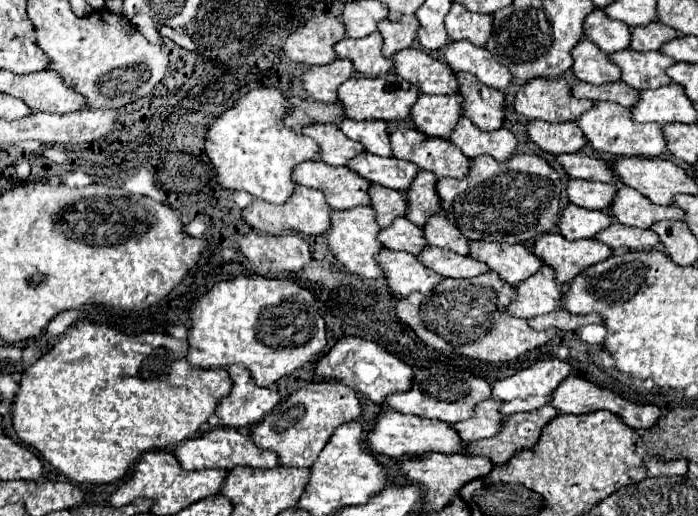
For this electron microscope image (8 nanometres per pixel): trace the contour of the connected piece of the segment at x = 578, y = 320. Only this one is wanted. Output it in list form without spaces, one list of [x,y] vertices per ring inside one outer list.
[[[555,310],[555,312],[549,312],[549,314],[543,314],[543,316],[535,316],[529,320],[529,326],[533,330],[547,330],[547,328],[557,328],[557,330],[579,330],[581,326],[585,324],[597,324],[601,322],[601,316],[595,316],[595,314],[587,314],[587,316],[575,316],[575,314],[569,314],[565,310]]]

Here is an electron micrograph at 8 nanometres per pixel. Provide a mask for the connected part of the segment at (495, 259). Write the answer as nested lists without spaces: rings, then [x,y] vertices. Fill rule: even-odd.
[[[471,242],[469,256],[487,264],[499,278],[511,286],[517,286],[525,276],[531,276],[541,266],[541,260],[521,244],[497,244],[497,242]]]

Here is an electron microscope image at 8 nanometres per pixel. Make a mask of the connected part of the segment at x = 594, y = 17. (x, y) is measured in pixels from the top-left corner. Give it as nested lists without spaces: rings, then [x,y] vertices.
[[[593,10],[585,18],[583,34],[605,54],[629,48],[629,26],[617,20],[609,20],[601,10]]]

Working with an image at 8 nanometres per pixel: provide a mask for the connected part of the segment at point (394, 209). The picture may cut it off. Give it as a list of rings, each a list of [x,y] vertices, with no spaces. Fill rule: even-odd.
[[[379,184],[369,186],[371,208],[377,214],[377,224],[387,228],[397,216],[405,216],[405,192],[393,192],[391,188],[381,188]]]

